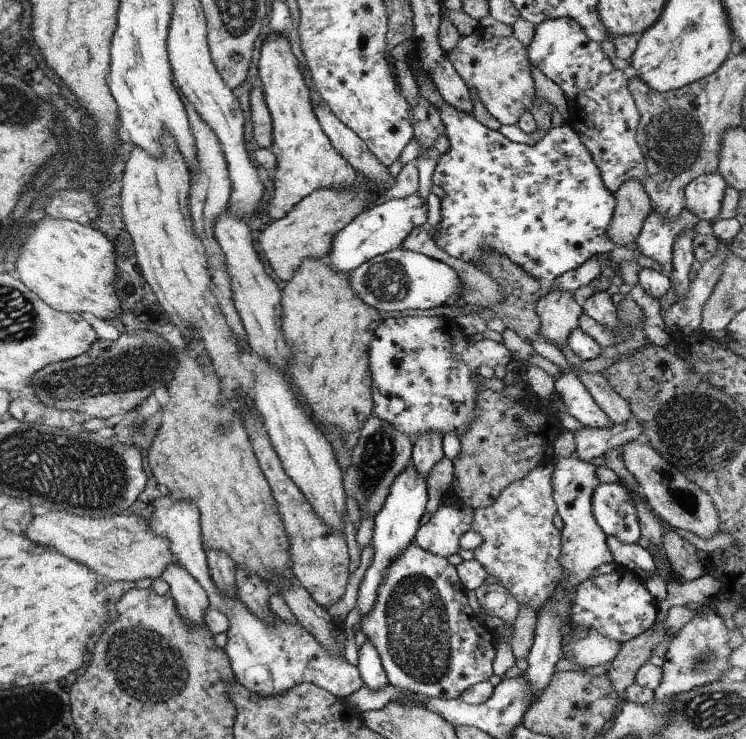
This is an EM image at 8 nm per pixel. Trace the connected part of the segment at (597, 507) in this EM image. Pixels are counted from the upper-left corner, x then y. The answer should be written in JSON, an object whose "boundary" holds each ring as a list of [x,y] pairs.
{"boundary":[[[619,480],[598,484],[591,501],[593,516],[602,531],[624,544],[642,543],[639,518],[631,498],[631,490]]]}

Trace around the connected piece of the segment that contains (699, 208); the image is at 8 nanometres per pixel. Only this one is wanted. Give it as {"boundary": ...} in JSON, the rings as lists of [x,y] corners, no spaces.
{"boundary":[[[719,172],[702,174],[692,180],[685,190],[685,208],[701,220],[714,220],[722,209],[727,183]]]}

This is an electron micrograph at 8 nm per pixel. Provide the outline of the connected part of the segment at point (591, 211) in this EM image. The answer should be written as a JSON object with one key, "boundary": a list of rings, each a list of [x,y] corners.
{"boundary":[[[410,70],[419,94],[439,110],[445,135],[450,141],[448,150],[439,155],[431,178],[433,184],[444,190],[444,197],[440,198],[440,223],[437,228],[426,226],[444,252],[480,267],[484,252],[494,250],[508,256],[517,266],[526,270],[526,274],[545,284],[580,268],[586,260],[597,254],[608,253],[615,248],[615,244],[606,236],[615,210],[615,194],[603,184],[598,166],[572,128],[562,125],[551,128],[538,142],[514,143],[499,130],[490,130],[480,124],[473,114],[466,114],[448,104],[424,72],[414,74],[414,70]]]}

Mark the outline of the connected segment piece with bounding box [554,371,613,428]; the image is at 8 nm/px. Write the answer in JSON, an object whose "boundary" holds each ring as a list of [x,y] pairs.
{"boundary":[[[565,372],[554,382],[557,400],[583,426],[590,428],[612,428],[612,420],[594,402],[586,386],[572,372]]]}

